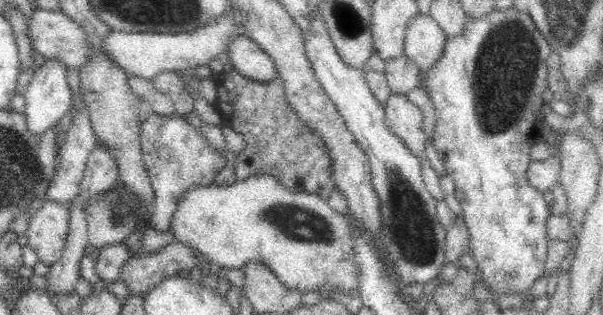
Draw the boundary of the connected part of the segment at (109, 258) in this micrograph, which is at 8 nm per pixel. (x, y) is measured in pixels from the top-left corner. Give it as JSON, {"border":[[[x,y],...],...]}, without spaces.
{"border":[[[115,243],[100,249],[100,255],[94,264],[96,273],[108,282],[111,286],[120,285],[120,275],[122,275],[122,267],[126,265],[126,261],[133,255],[129,247],[124,243]]]}

